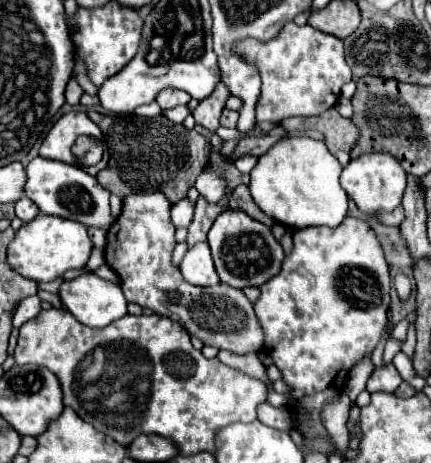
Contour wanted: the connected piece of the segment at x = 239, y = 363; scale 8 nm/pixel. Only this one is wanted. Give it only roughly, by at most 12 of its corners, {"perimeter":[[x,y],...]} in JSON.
{"perimeter":[[218,352],[220,362],[272,388],[256,354]]}

